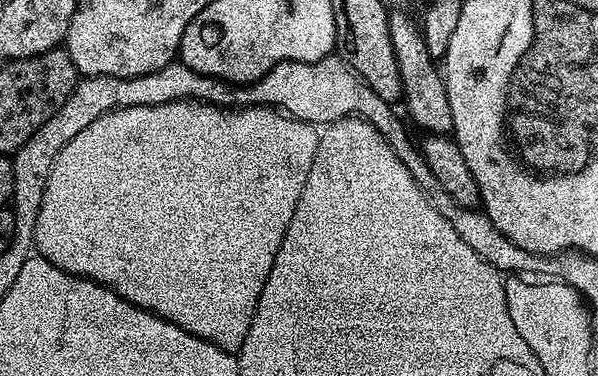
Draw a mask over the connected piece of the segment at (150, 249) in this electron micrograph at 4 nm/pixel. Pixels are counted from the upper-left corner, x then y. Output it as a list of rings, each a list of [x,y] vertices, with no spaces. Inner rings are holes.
[[[175,100],[158,106],[130,106],[129,108],[116,108],[113,112],[104,112],[102,118],[90,122],[90,126],[86,126],[86,130],[74,134],[74,138],[70,138],[70,142],[66,142],[66,146],[62,146],[62,150],[58,150],[58,158],[54,158],[54,162],[50,166],[50,178],[46,178],[46,194],[42,194],[42,210],[38,210],[34,241],[35,251],[39,255],[45,256],[50,262],[54,262],[54,266],[58,266],[75,276],[85,276],[88,280],[104,284],[110,290],[118,293],[126,302],[130,302],[139,308],[145,308],[147,312],[161,316],[163,320],[174,322],[174,326],[182,326],[182,330],[186,330],[222,350],[233,354],[239,353],[242,342],[246,342],[246,334],[250,334],[250,326],[254,322],[258,298],[262,298],[262,286],[266,286],[266,278],[270,278],[270,270],[274,266],[274,258],[282,246],[282,238],[286,238],[286,230],[290,230],[290,218],[294,218],[298,198],[302,198],[302,186],[306,186],[306,178],[310,178],[310,166],[314,166],[314,154],[318,150],[319,141],[320,132],[317,125],[308,124],[305,120],[296,120],[287,112],[281,112],[267,106],[236,106],[231,108],[218,104],[201,104],[198,100]]]

